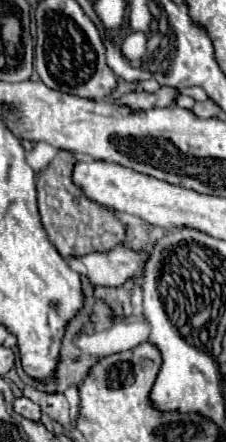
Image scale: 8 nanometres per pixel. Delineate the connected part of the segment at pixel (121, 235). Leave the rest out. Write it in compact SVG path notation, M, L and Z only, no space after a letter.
M61 149L55 159L37 173L37 199L43 227L63 257L83 257L89 253L107 253L125 241L125 223L103 205L91 201L71 179L77 159Z

